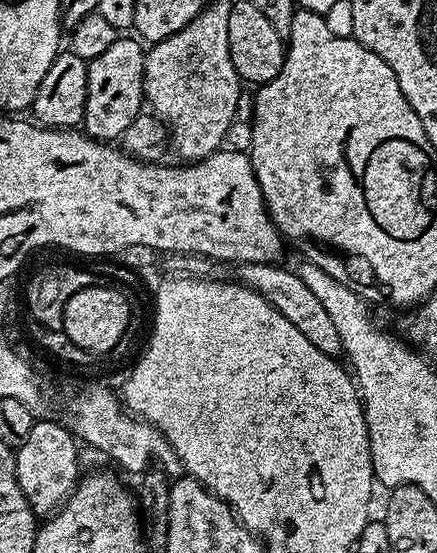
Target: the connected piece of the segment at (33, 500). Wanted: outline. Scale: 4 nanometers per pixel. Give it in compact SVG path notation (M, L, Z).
M43 418L37 419L26 442L15 449L18 486L22 488L22 494L26 494L26 502L32 511L37 514L55 512L68 499L82 472L77 452L78 441L63 423L60 424Z

